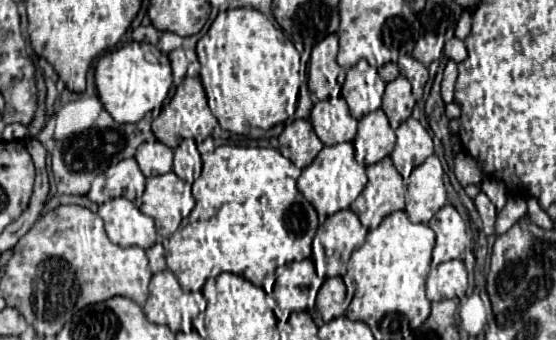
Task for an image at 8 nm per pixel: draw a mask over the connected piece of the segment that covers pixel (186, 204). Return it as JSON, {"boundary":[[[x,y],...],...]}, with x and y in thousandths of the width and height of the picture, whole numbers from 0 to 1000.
{"boundary":[[[333,535],[333,547],[329,547],[329,571],[326,571],[326,588],[322,588],[322,612],[326,612],[326,650],[342,629],[349,606],[351,588],[345,574],[345,547]]]}

